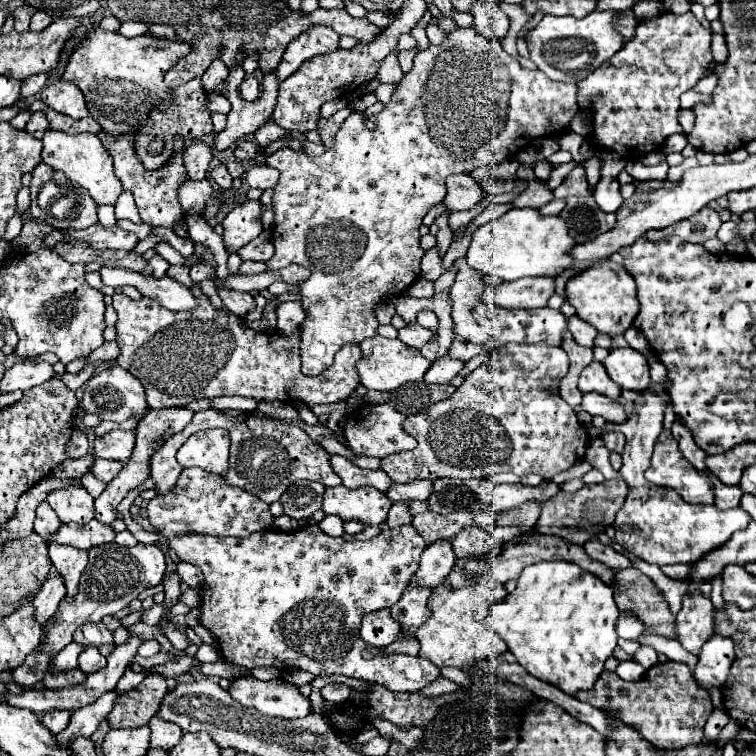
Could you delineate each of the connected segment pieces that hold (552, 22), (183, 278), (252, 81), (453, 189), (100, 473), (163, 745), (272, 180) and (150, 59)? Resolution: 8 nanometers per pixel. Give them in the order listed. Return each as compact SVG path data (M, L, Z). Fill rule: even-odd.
M593 11L583 19L545 15L541 23L527 35L531 61L553 81L579 83L589 71L597 69L625 45L623 37L613 27L613 15L613 11Z
M171 265L166 274L171 279L191 288L195 283L192 282L189 271L190 269L188 267Z
M246 77L240 85L241 97L247 101L254 101L260 94L260 81L254 77Z
M453 175L445 179L447 185L447 195L445 195L445 205L449 211L463 211L471 209L479 203L479 199L485 195L483 189L477 185L473 177L465 175Z
M97 459L93 467L93 475L105 483L109 483L119 471L121 471L121 461L107 461L107 459Z
M159 717L151 719L149 729L151 729L151 747L159 747L159 749L165 749L165 751L171 751L183 735L181 727L169 725L167 721L161 721Z
M263 165L263 167L251 167L245 173L247 183L251 187L255 187L255 189L261 189L261 191L273 189L277 185L277 177L279 177L279 173L275 169L271 169L271 167L267 167L267 165Z
M93 29L91 35L81 43L81 47L71 55L71 61L67 63L65 67L65 73L63 73L63 81L71 81L75 83L81 91L83 91L83 97L85 97L85 103L87 103L87 109L91 113L91 117L113 137L119 137L119 135L133 135L135 139L135 153L139 157L139 161L143 163L145 169L149 171L155 171L159 167L163 167L175 153L175 137L179 135L185 143L191 143L191 141L199 141L203 139L205 135L211 133L211 115L207 111L207 93L201 85L201 79L193 79L191 83L179 87L175 91L175 105L167 111L161 111L159 105L167 99L173 97L173 91L163 85L163 77L165 73L177 65L179 59L187 57L187 53L191 51L191 45L185 43L185 41L169 41L169 39L159 39L159 37L153 37L153 35L141 35L141 37L123 37L119 33L111 33L111 31L105 31L105 29ZM153 137L163 137L165 139L165 151L157 157L151 157L147 155L147 145Z

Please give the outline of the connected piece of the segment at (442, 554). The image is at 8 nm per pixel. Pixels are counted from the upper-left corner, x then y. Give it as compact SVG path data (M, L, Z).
M437 541L433 545L427 545L427 549L421 555L419 569L415 573L419 585L431 587L431 589L437 587L439 581L451 573L455 561L457 557L449 541Z

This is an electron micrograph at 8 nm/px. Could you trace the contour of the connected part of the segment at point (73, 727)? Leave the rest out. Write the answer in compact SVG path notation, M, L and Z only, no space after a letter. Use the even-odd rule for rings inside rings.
M109 691L109 693L103 693L95 703L73 711L69 725L57 735L59 741L71 743L71 739L75 739L79 735L83 735L83 737L93 735L95 729L97 729L97 725L109 715L115 699L117 699L117 693Z

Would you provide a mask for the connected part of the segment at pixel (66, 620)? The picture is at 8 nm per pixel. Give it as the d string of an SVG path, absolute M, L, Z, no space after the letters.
M117 543L99 545L89 549L89 563L81 573L79 593L69 599L63 597L59 609L53 615L53 625L43 635L43 643L37 645L35 651L55 657L67 643L71 643L73 631L83 623L99 623L105 615L115 615L123 607L133 601L133 593L143 593L149 587L155 587L163 581L167 563L165 553L157 545L135 545L135 547L121 547Z

